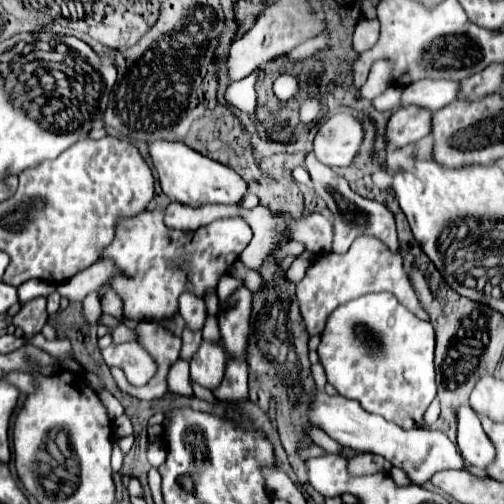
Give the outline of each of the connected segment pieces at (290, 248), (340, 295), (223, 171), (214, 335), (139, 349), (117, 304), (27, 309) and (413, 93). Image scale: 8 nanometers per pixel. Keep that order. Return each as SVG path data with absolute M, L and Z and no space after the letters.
M298 242L287 243L275 254L275 262L279 263L288 255L299 256L306 250L305 246Z
M359 236L349 252L345 254L319 254L317 262L307 268L305 278L297 284L297 300L301 304L301 314L307 326L307 332L321 334L325 328L327 316L341 304L371 292L391 292L395 294L401 304L405 304L413 314L421 320L429 320L429 314L421 306L417 292L409 274L403 268L403 258L399 252L391 252L381 240L373 236Z
M153 140L147 144L149 156L153 160L153 166L159 176L161 190L171 198L185 206L201 206L201 204L237 204L243 194L247 192L247 184L243 178L231 170L229 166L215 162L193 148L171 142L171 140Z
M207 316L205 326L203 326L203 336L209 336L209 340L221 340L219 328L217 328L217 318L215 316Z
M139 342L111 344L109 348L101 350L101 354L107 366L119 366L133 386L147 384L157 370L154 360Z
M107 286L105 294L103 294L101 310L103 310L103 314L115 316L115 318L117 318L117 320L121 320L121 322L125 322L125 320L127 320L127 318L125 318L125 314L123 314L123 300L121 300L121 296L119 296L111 286Z
M35 298L27 304L23 304L21 312L13 318L13 324L17 328L21 328L25 332L27 338L35 336L41 332L45 320L47 320L47 310L45 310L45 304L47 304L47 298Z
M419 80L409 84L403 90L403 104L417 104L425 106L433 112L441 110L445 104L453 102L461 94L461 82L457 80Z

